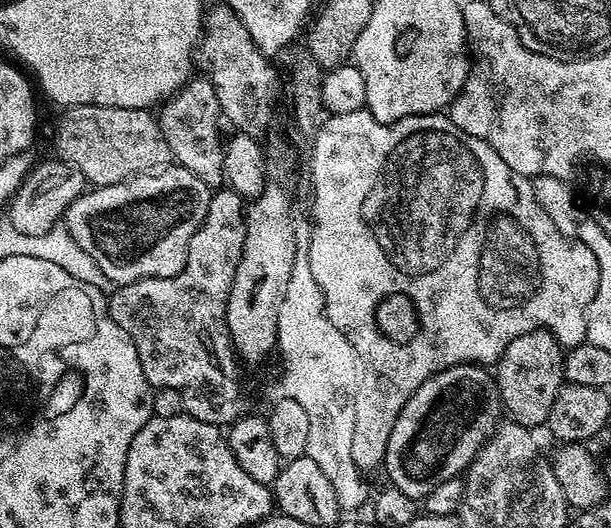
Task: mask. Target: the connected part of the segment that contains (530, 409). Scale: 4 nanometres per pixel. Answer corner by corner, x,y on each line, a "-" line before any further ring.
534,329
525,335
517,335
505,347
505,351
493,366
495,385
499,388
499,399
506,416
532,431
546,426
547,416
553,407
557,391
565,383
563,375
564,346
551,334
549,329

